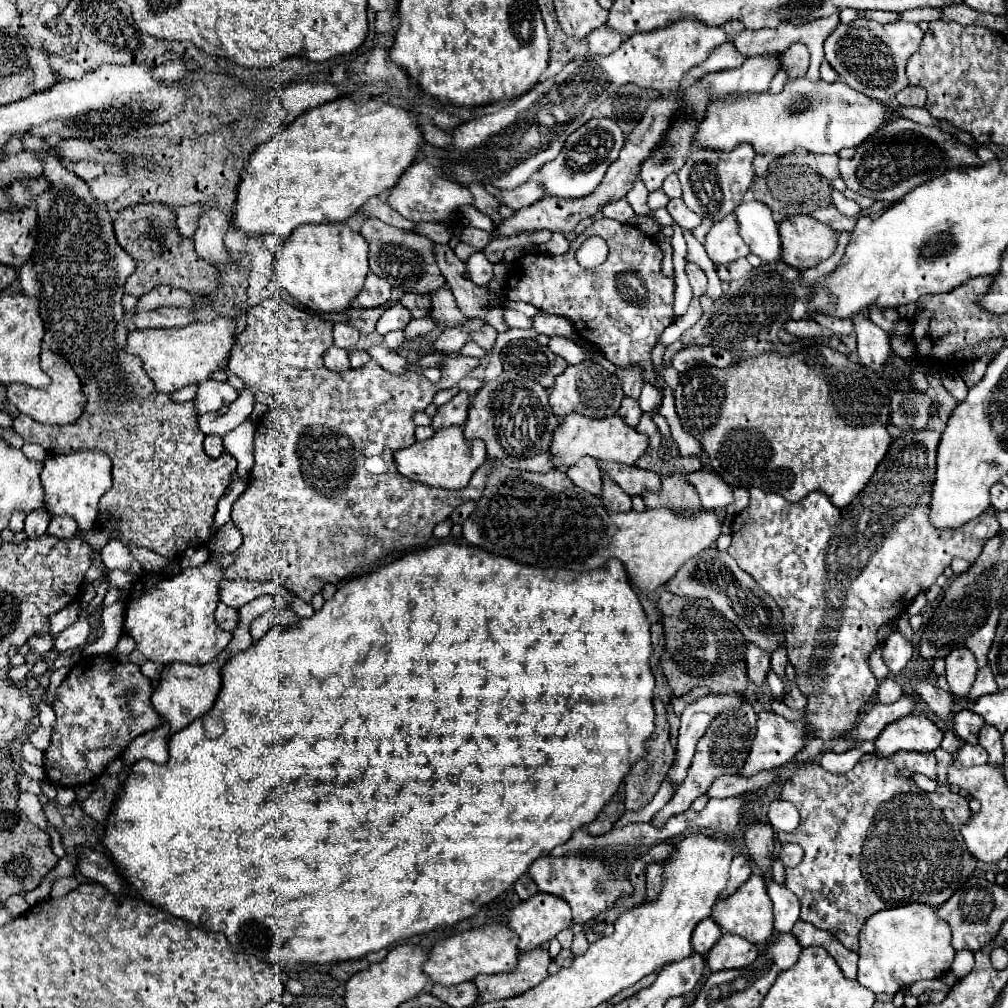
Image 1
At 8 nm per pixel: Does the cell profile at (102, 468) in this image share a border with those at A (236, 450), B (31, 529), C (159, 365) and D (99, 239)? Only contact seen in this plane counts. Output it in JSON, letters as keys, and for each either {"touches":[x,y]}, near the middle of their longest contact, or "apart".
{"A":"apart","B":{"touches":[47,510]},"C":"apart","D":{"touches":[111,471]}}

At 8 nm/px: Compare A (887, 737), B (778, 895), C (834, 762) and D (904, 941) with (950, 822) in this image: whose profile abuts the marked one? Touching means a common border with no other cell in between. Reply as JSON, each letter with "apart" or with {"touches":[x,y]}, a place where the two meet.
{"A":{"touches":[901,750]},"B":{"touches":[796,898]},"C":{"touches":[845,772]},"D":{"touches":[889,908]}}

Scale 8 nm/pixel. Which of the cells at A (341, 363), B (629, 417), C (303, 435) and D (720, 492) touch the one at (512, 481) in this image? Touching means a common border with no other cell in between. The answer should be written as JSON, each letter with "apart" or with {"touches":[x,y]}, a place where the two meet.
{"A":"apart","B":"apart","C":{"touches":[511,469]},"D":{"touches":[709,509]}}

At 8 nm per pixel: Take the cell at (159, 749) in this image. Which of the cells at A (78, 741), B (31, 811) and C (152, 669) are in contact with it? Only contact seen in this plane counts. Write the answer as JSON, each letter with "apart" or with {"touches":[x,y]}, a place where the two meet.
{"A":{"touches":[141,734]},"B":"apart","C":"apart"}

